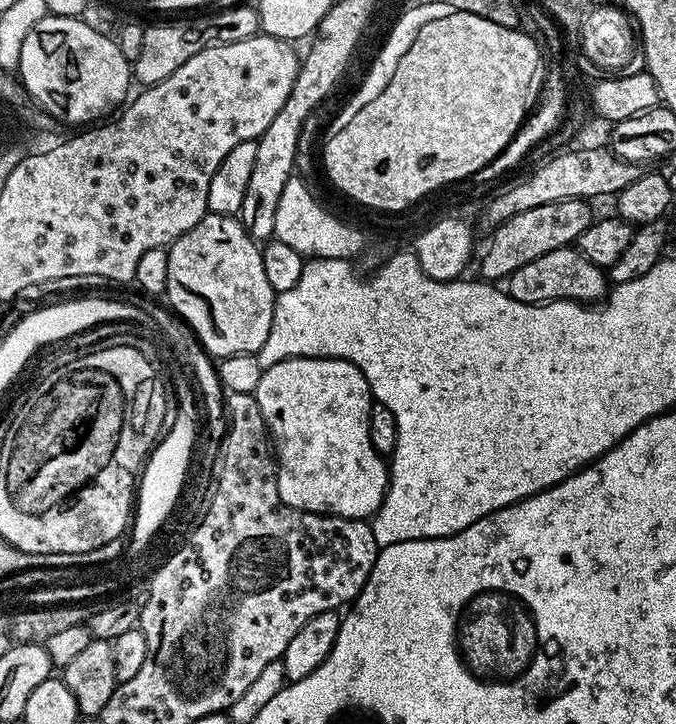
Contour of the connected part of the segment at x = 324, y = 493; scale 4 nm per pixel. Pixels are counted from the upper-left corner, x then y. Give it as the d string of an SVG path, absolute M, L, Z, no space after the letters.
M305 354L295 356L289 360L279 360L274 366L261 371L260 381L254 395L260 407L262 418L268 427L271 443L274 445L274 455L278 461L276 469L278 494L282 498L282 502L286 502L286 506L297 508L303 512L318 512L329 516L341 516L347 520L367 521L376 515L388 489L390 468L386 463L385 457L380 456L374 450L374 442L370 442L370 410L374 401L372 389L368 386L368 378L362 374L362 370L358 366L354 366L350 360L339 360L337 356L327 354Z

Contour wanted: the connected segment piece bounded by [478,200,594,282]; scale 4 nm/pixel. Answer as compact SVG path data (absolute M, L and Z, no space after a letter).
M551 200L542 206L522 210L495 225L491 229L492 237L484 248L484 257L480 260L479 279L485 282L507 281L508 276L526 266L526 262L534 262L534 258L542 258L542 254L550 254L550 250L575 245L582 230L592 224L592 206L586 200Z

